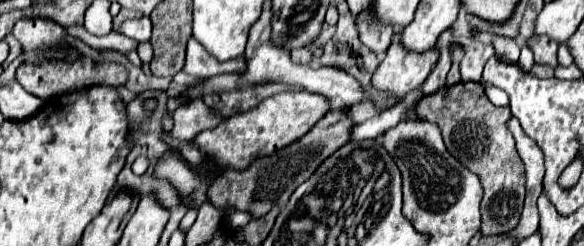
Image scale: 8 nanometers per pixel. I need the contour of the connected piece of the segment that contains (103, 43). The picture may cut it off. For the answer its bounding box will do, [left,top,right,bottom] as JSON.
[67,26,138,53]

